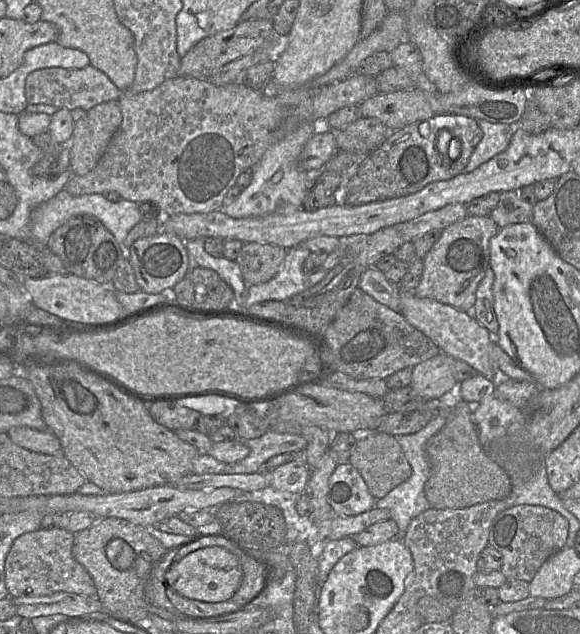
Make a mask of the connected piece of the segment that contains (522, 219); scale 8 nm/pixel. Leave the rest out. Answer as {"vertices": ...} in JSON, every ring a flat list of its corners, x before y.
{"vertices":[[519,190,506,191,501,193,498,205,490,213,490,217,499,228,517,223,532,223,533,205,520,197]]}

